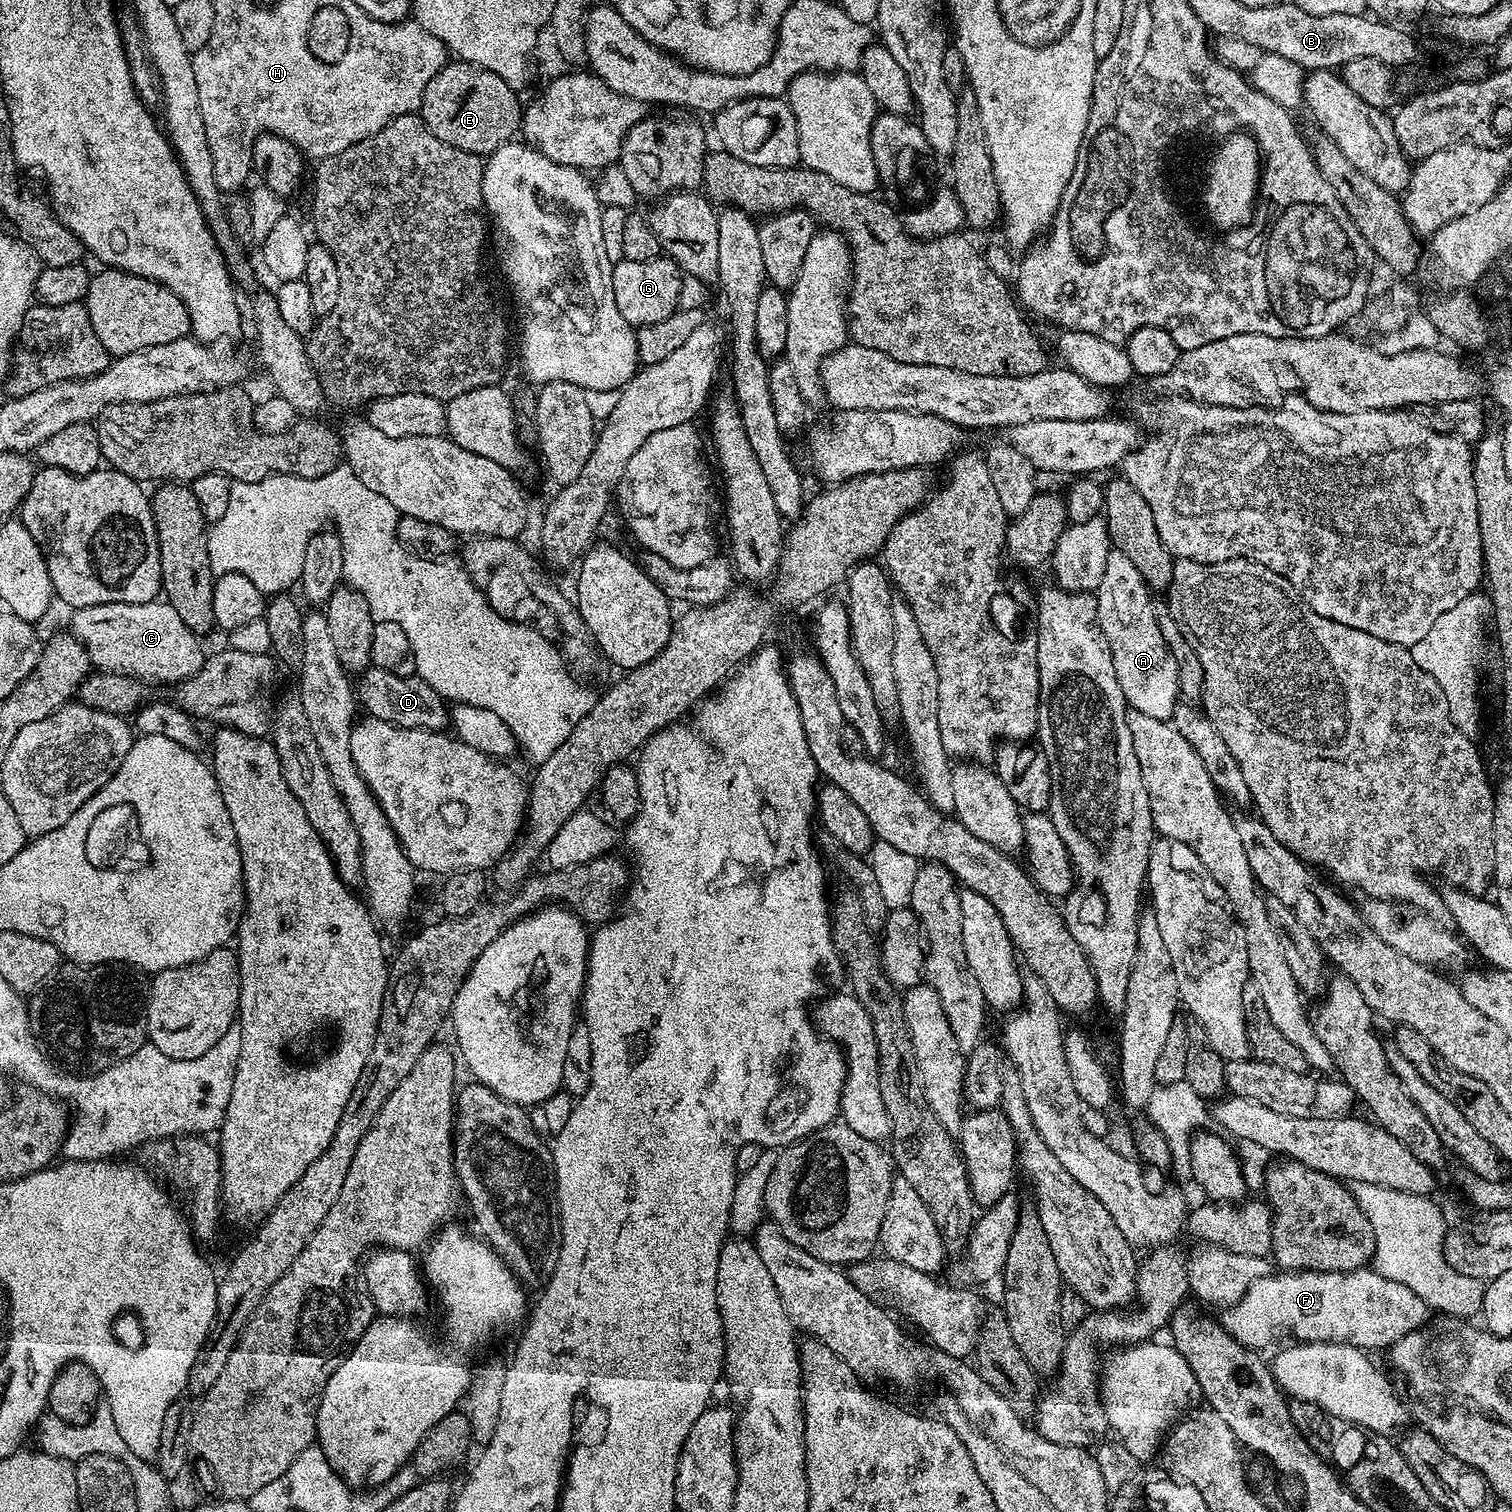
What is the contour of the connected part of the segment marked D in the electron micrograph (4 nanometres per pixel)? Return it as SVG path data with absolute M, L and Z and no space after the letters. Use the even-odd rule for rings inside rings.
M368 667L356 682L357 703L371 719L390 722L404 729L443 731L450 722L445 701L419 676L390 674L381 668Z

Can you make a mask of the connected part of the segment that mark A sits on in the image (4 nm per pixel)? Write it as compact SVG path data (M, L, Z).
M1113 550L1108 555L1106 571L1102 573L1102 582L1094 590L1094 595L1096 613L1102 634L1106 634L1106 642L1110 642L1114 674L1118 678L1118 686L1122 686L1125 704L1131 711L1171 721L1172 712L1181 699L1178 666L1156 621L1152 609L1153 593L1126 554Z

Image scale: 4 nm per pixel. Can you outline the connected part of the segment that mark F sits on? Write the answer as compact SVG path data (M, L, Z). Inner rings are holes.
M1365 1266L1356 1268L1353 1272L1310 1272L1307 1270L1276 1270L1267 1276L1258 1278L1258 1282L1254 1282L1244 1294L1242 1298L1234 1305L1225 1307L1221 1316L1218 1316L1218 1322L1227 1330L1238 1342L1245 1344L1247 1348L1264 1350L1271 1340L1276 1340L1279 1336L1296 1336L1297 1341L1310 1343L1344 1343L1352 1347L1358 1347L1363 1350L1371 1350L1370 1348L1387 1349L1398 1338L1402 1338L1406 1334L1410 1334L1410 1330L1418 1330L1429 1323L1430 1309L1426 1302L1422 1302L1422 1298L1418 1298L1418 1294L1414 1294L1414 1290L1410 1290L1410 1286L1402 1286L1402 1282L1390 1282L1390 1278L1382 1278L1382 1274L1378 1274L1371 1267Z

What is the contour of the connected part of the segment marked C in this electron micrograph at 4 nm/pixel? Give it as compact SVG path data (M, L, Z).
M166 602L103 604L78 608L71 614L71 635L88 651L91 663L109 674L175 686L198 675L204 666L206 652L200 649L201 641L178 618L178 610Z

